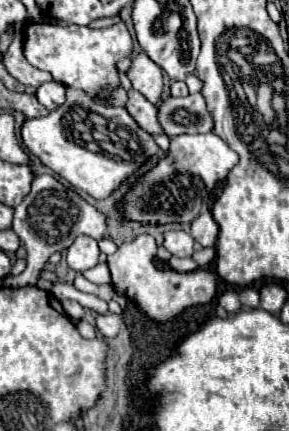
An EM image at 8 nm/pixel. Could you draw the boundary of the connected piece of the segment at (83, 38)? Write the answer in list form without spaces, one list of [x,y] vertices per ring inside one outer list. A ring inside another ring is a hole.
[[[29,23],[25,27],[23,41],[25,59],[43,71],[53,75],[53,81],[63,87],[81,89],[85,95],[91,95],[95,103],[109,105],[109,95],[119,87],[117,61],[133,55],[133,39],[125,23],[117,23],[107,29],[89,29],[81,25],[57,25],[57,23]]]

